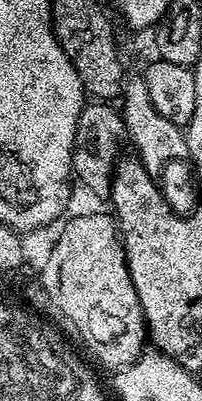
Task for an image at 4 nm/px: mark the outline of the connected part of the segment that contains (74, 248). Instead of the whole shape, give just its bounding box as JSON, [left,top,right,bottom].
[41,212,148,370]

